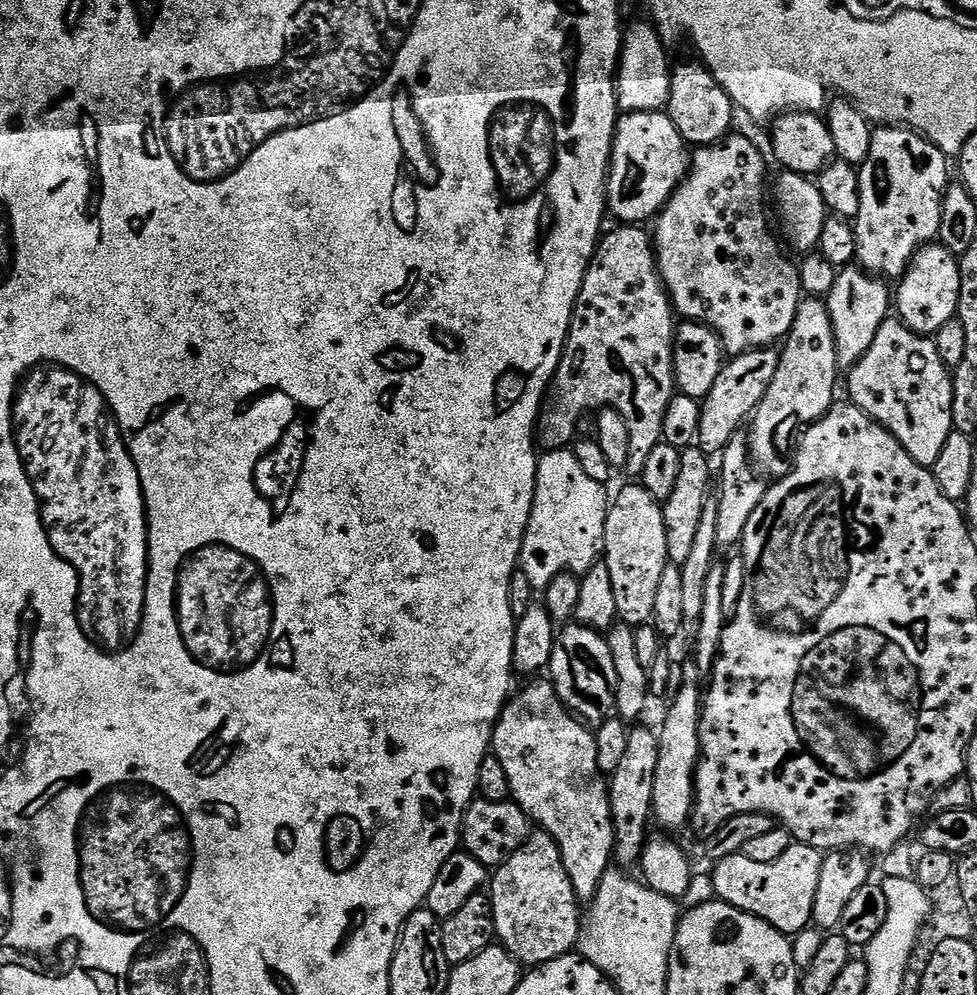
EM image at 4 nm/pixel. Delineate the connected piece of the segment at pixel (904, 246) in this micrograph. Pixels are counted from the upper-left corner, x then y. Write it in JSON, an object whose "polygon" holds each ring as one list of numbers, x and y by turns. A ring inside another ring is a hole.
{"polygon":[[880,126,873,131,872,141,870,142,870,154,866,158,864,164,859,165,860,174,860,205,858,206,858,214,854,221,856,229,856,260,859,267,866,272,871,272,874,276,881,278,899,278,904,275,908,268,909,262,914,258,914,254,918,249,924,247,925,244,931,244,939,237,940,223,942,222,942,206,944,205,944,191,948,189,950,177,948,177,949,157,945,156,944,151,938,146,934,146,925,136,921,136,919,132,912,131,911,128,903,126]]}

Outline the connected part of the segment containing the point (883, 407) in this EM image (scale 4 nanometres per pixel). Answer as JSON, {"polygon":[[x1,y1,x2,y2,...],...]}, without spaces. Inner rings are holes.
{"polygon":[[889,318,878,326,878,334,874,334,874,342,870,342,870,350,856,361,853,368,847,369,847,399,857,404,870,418,874,418,902,446,906,446,906,454,914,458,923,468,932,468,938,462,938,454,942,454,942,446,946,446,946,438,954,430,952,427,952,382,953,373,944,365,936,349,935,339,920,336,911,332,899,318]]}

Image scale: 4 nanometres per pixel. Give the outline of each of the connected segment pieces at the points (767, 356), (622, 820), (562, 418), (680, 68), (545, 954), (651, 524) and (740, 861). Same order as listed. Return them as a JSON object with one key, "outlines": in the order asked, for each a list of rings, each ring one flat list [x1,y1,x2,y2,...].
{"outlines":[[[769,346,755,348,752,352,744,352,741,356,731,357,725,363,718,374,718,382,714,382,710,394,706,394,706,398,700,405,702,422,700,423,699,447,709,454,723,453,730,438,734,438,734,434,745,427,746,421,762,402,766,390,770,390,770,382,774,382,774,370,778,370,779,361,779,351]],[[633,727,628,734,626,754,620,759,618,770,610,773,608,801,612,807,612,825,616,828,614,860,621,869,628,870,639,865,644,852,648,820,653,819,652,791,654,790,654,770,658,770,659,735,648,728]],[[635,224,616,226,612,233,605,235,596,246,596,253,592,255,592,263,588,265,588,272,584,276,584,288,576,299,576,309,572,312,572,325,568,331,568,341,564,344,564,353,560,359,560,365,552,377,549,391,541,404,539,418,537,420,537,445,543,451,561,450,569,447,577,437,576,430,582,416,590,411,601,408,616,408,622,418,626,418,626,426,630,426,630,459,628,459,627,475,632,478,639,477,646,466,646,458,654,446,662,442,664,431,662,422,666,418,666,406,670,406,673,396,677,395,676,371,672,365,672,349,678,327,678,316,672,306,672,299,668,297,668,289,664,287,664,280,660,277,660,269,656,267,656,249,653,237,647,227]],[[703,63,676,64,672,70,670,82,670,98,668,99,668,117,678,126,678,134,682,134,684,143,696,148,704,148,725,140,733,131,732,119,738,116,730,94,722,90,722,86,714,78,714,74]],[[536,830,490,880,495,939,524,966,567,956,582,935,582,908,566,874,562,854,550,833]],[[628,482,620,493,611,497,604,531,602,563,610,570,610,582,614,586,614,603,618,606,620,620,633,626,647,624,654,614,654,602,661,583,662,570,670,562,666,550,666,522,661,501,655,500,644,488,643,483]],[[793,842,774,862,750,862,743,854,715,861,710,875,716,896,724,903,772,924,779,932,795,934,813,923,814,898,822,874,825,853,819,848]]]}

